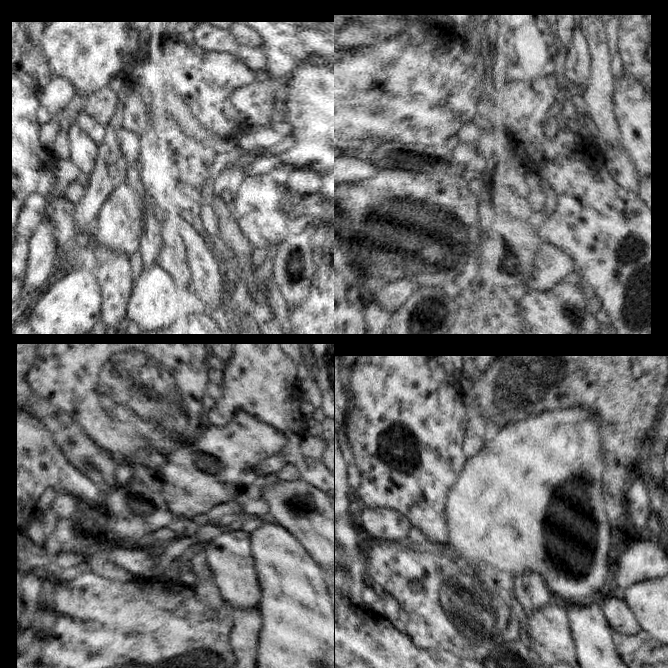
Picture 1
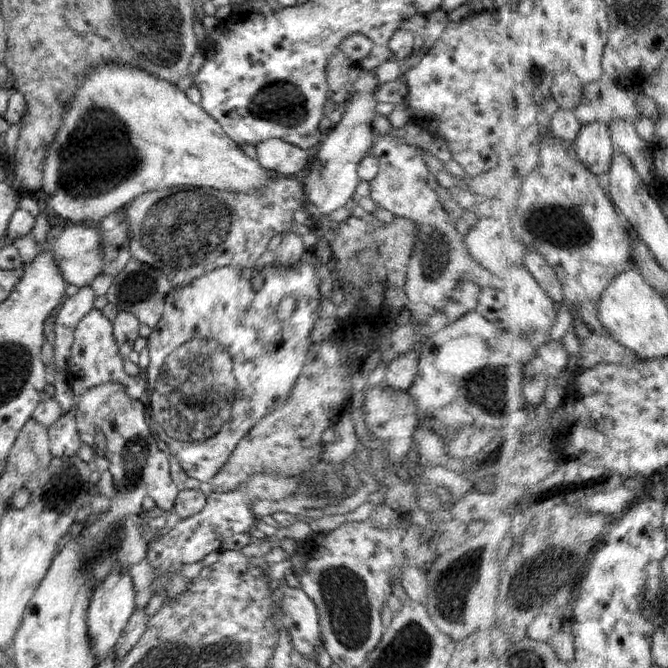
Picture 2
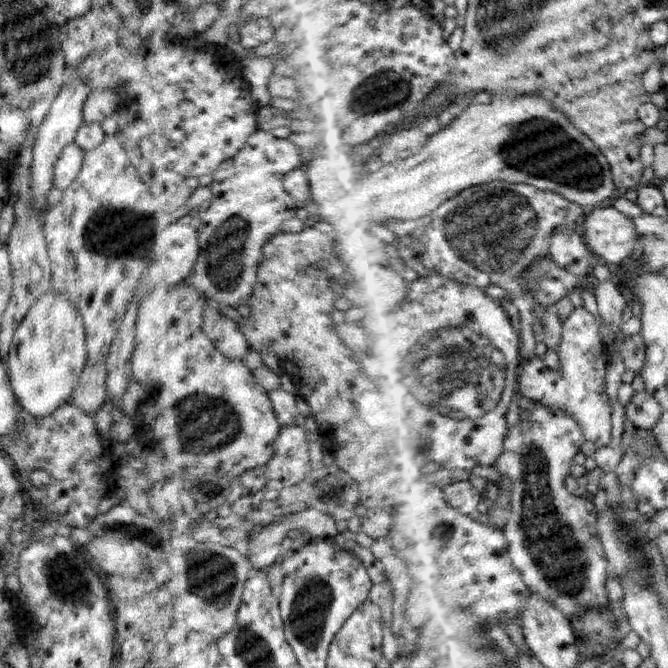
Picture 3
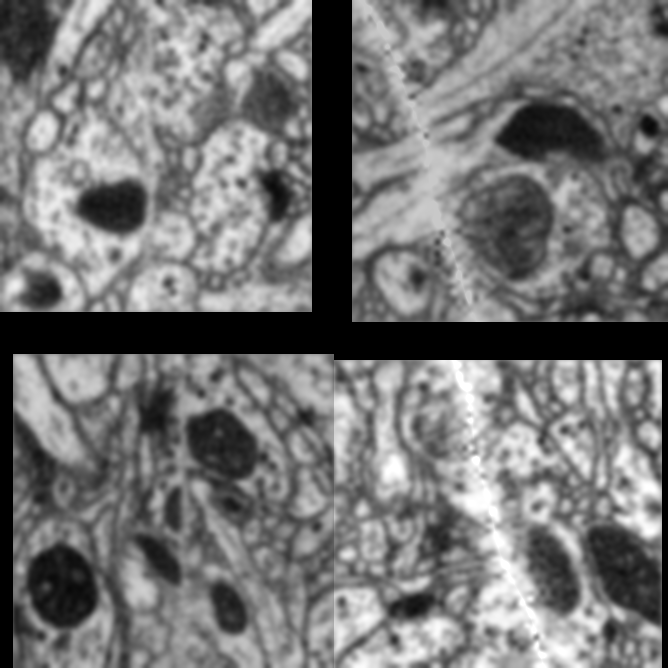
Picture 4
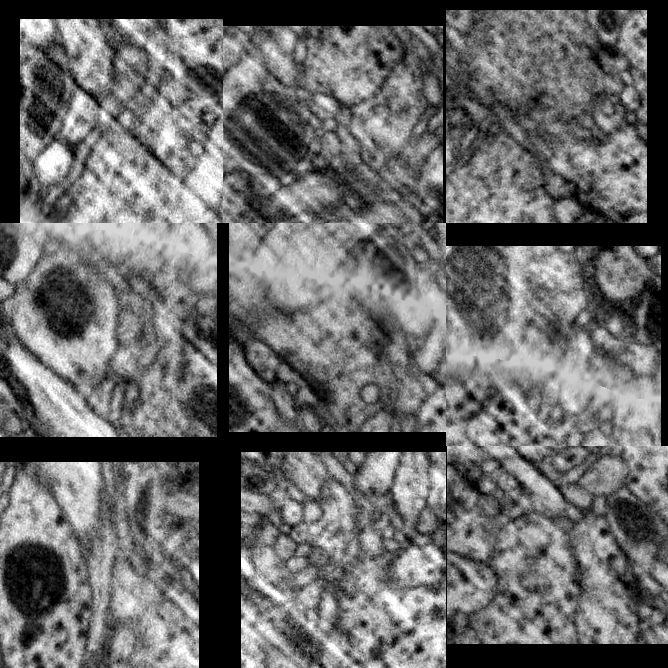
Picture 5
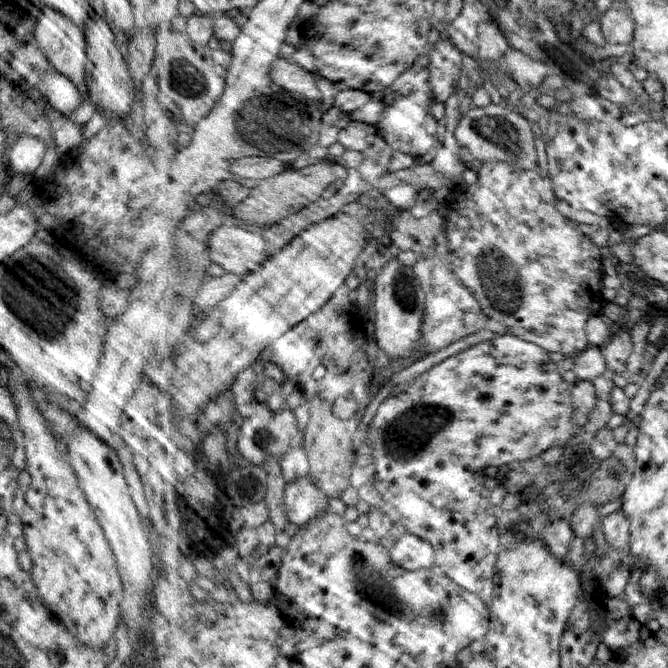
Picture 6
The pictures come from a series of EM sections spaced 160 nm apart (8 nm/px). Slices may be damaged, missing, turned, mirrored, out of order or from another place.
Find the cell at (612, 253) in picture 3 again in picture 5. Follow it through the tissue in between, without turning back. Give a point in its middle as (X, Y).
(622, 273)

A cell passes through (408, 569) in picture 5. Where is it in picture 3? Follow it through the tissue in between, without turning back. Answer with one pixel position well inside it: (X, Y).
(321, 588)

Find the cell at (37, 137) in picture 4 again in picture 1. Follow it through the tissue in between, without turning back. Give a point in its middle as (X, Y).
(83, 147)

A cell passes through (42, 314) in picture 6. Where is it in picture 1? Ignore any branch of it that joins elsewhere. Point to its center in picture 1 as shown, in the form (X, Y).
(70, 308)

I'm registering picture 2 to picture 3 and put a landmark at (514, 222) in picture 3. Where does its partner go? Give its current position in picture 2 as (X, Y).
(154, 230)

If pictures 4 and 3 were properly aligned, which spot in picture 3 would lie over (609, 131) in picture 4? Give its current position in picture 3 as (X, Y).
(587, 147)

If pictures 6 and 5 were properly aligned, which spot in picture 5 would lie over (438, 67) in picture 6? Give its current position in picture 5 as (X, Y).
(416, 88)

